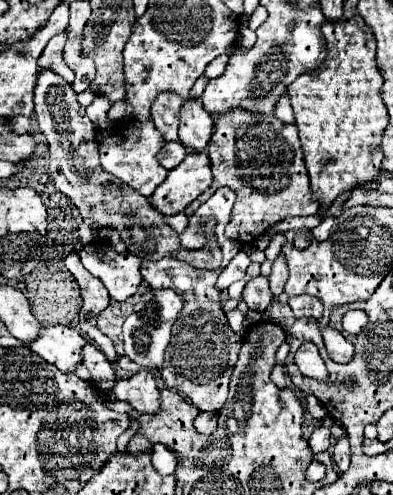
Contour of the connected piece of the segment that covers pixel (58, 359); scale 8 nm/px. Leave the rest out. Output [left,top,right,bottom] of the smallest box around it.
[29,326,85,372]

